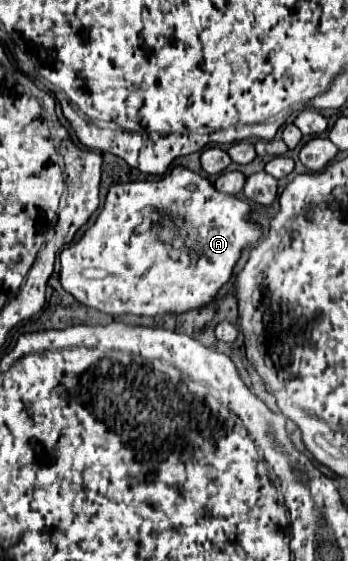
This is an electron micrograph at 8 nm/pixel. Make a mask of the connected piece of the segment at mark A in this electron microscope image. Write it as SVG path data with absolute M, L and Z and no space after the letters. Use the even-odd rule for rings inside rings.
M175 168L161 180L115 184L109 188L103 210L99 212L95 224L85 230L77 244L71 244L61 252L61 284L81 304L113 316L155 316L163 312L181 314L201 308L211 302L217 290L231 278L241 250L247 244L253 244L261 234L259 226L253 224L247 214L247 202L217 192L207 178L187 168ZM165 224L175 226L175 230L185 236L173 238L173 242L169 242L169 250L165 250L165 246L161 246L161 242L155 238L155 234L161 234Z

